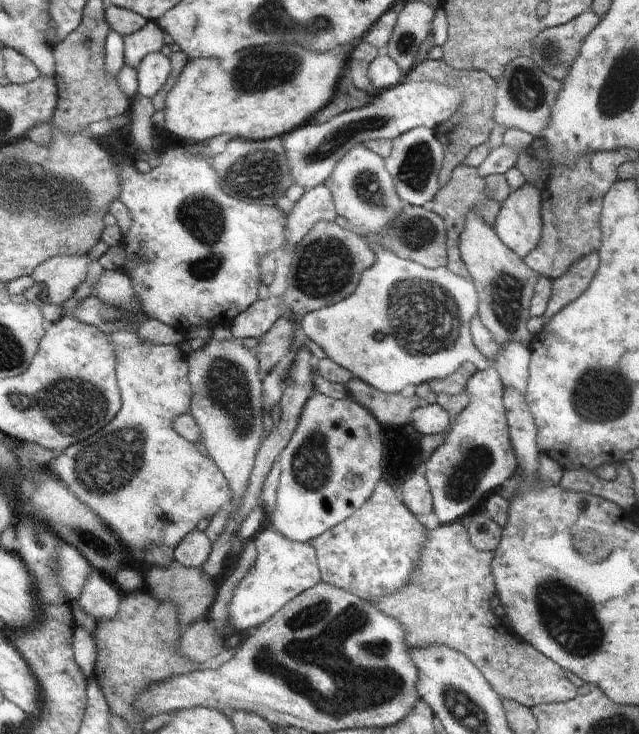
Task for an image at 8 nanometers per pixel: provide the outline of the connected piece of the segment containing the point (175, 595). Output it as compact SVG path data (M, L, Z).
M176 560L168 564L168 568L151 566L145 577L148 590L158 598L158 602L172 602L178 612L178 624L182 631L190 624L208 616L216 596L216 580L210 580L202 568L186 568Z

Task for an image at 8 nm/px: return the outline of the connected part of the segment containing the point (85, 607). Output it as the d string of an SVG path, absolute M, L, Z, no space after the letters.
M90 567L86 586L77 598L82 610L95 622L108 622L118 614L118 604L122 593L113 583L110 584L103 572Z

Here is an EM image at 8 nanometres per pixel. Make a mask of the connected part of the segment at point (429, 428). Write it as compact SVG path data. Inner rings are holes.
M438 403L416 408L410 413L409 422L425 436L444 434L451 424L449 414Z

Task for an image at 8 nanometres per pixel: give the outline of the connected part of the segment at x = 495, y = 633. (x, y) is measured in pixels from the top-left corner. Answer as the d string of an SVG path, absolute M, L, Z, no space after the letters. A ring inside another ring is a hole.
M462 522L442 524L436 529L426 530L426 544L420 548L418 568L408 576L406 592L384 596L372 600L370 604L382 610L386 616L398 620L406 630L407 645L411 648L426 648L434 644L444 644L466 655L466 658L480 670L482 676L492 686L500 698L510 699L526 708L546 703L563 703L578 695L577 687L566 678L565 670L538 652L533 646L521 639L502 618L492 612L490 598L496 596L494 576L492 576L492 558L494 552L479 551L468 540L467 527Z

